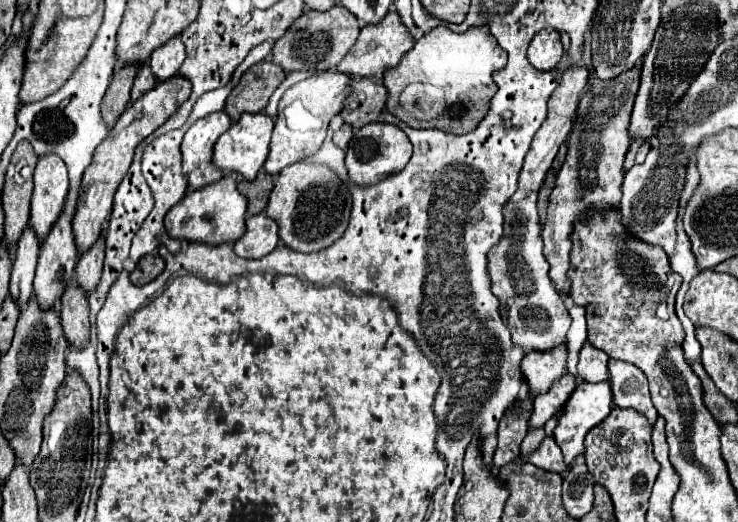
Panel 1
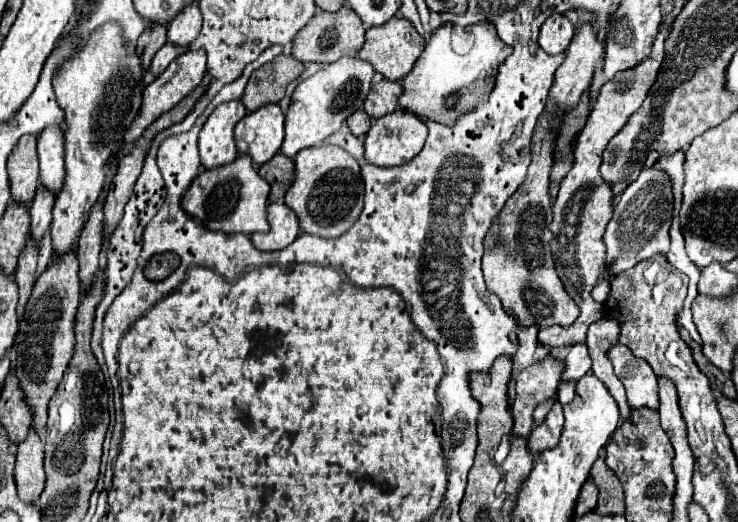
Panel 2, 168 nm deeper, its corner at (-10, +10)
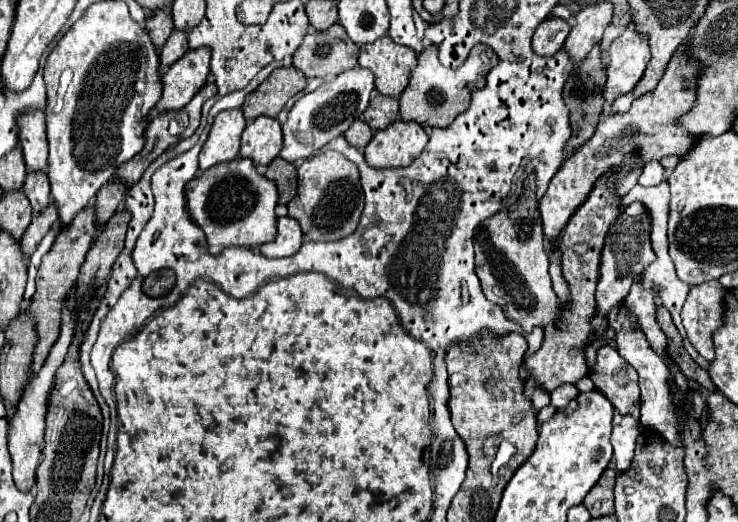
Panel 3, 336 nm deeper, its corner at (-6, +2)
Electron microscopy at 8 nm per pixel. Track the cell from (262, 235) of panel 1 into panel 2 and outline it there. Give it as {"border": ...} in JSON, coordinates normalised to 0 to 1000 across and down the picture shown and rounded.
{"border":[[[385,387],[363,395],[363,425],[366,444],[341,448],[341,464],[350,479],[382,479],[404,456],[404,414]]]}

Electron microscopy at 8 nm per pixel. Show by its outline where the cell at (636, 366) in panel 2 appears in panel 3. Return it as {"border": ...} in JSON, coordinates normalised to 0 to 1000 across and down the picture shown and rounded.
{"border":[[[816,663],[808,697],[797,713],[808,747],[816,751],[840,793],[867,801],[867,743],[862,709],[837,678],[835,663]]]}

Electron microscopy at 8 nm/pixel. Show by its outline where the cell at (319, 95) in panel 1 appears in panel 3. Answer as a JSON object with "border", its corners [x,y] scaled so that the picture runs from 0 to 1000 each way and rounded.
{"border":[[[482,126],[482,130],[466,134],[453,153],[439,157],[425,176],[417,176],[409,188],[404,188],[390,215],[390,230],[382,238],[385,280],[379,287],[379,303],[390,310],[420,303],[428,287],[434,287],[450,264],[463,261],[472,249],[472,241],[482,226],[488,226],[491,215],[496,211],[504,169],[507,169],[504,138]]]}

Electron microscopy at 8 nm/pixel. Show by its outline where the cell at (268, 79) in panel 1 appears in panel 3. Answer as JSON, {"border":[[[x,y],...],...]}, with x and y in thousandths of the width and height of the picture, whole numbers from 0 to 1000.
{"border":[[[374,130],[360,157],[355,157],[344,176],[339,176],[339,184],[333,184],[333,199],[328,203],[333,234],[341,234],[350,222],[374,226],[390,188],[412,169],[415,146],[404,130]]]}

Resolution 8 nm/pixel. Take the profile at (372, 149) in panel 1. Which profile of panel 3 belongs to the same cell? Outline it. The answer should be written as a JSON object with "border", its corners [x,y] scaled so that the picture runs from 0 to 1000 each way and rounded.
{"border":[[[537,230],[528,245],[512,249],[504,261],[493,299],[504,322],[545,322],[556,318],[577,276],[580,257],[569,238]]]}

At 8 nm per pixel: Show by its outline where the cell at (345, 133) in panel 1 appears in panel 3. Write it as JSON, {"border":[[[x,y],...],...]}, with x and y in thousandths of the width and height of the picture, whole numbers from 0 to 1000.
{"border":[[[480,230],[480,238],[466,253],[466,264],[469,264],[477,280],[482,280],[482,284],[491,287],[491,284],[501,272],[504,249],[501,249],[501,241],[499,241],[493,230]]]}

